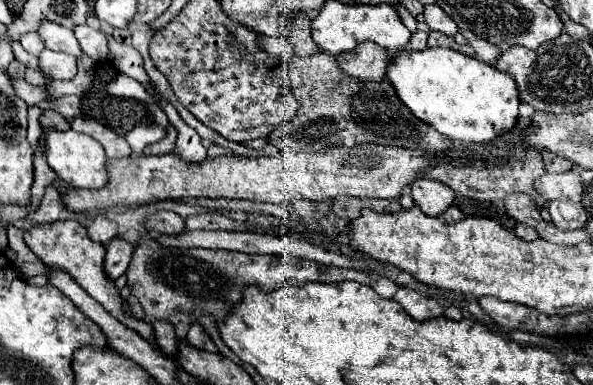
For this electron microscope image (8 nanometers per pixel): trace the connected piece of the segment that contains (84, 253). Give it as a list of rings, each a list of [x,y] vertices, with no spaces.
[[[66,221],[66,223],[52,223],[52,225],[36,225],[30,231],[24,233],[24,241],[26,245],[40,257],[42,263],[56,267],[58,271],[68,273],[90,297],[94,297],[110,315],[114,315],[120,323],[124,323],[126,327],[134,329],[136,333],[140,333],[146,341],[150,341],[156,349],[156,335],[152,325],[148,325],[142,319],[136,319],[132,315],[126,315],[124,311],[124,299],[120,297],[120,291],[116,289],[114,281],[104,273],[104,255],[106,255],[106,247],[102,243],[96,243],[88,237],[88,231],[84,225],[80,225],[78,221]]]

